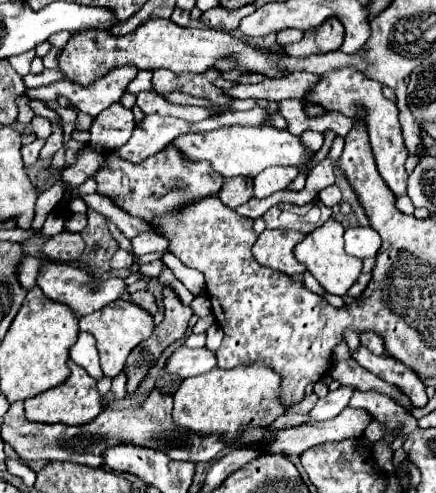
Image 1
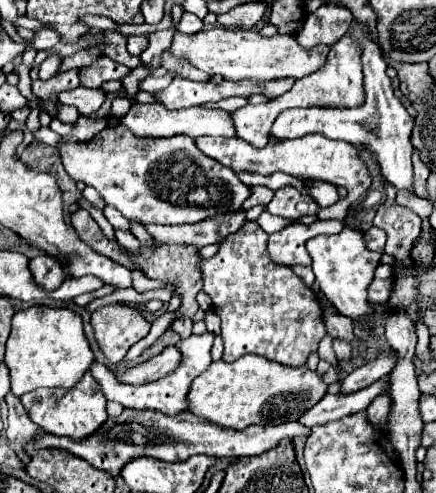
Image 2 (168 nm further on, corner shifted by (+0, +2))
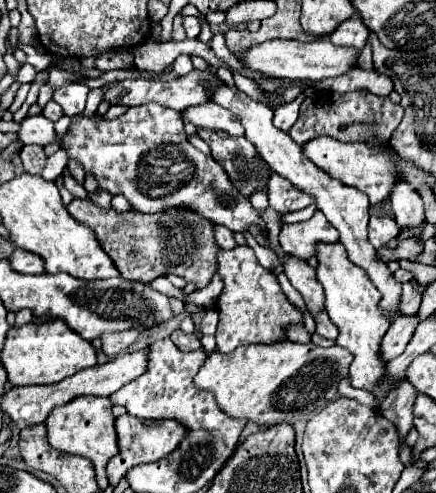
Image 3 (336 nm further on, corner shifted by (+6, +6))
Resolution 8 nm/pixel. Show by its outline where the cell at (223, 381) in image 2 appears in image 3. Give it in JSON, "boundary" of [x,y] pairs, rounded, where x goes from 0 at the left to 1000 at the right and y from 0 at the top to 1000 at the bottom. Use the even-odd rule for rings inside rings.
{"boundary":[[[651,688],[651,692],[619,696],[619,700],[601,700],[601,696],[555,700],[555,704],[537,708],[532,716],[491,712],[468,732],[454,761],[445,765],[445,777],[459,789],[482,789],[491,797],[505,830],[518,834],[528,846],[569,850],[592,862],[619,866],[619,862],[638,862],[647,854],[674,854],[688,846],[702,850],[706,842],[739,834],[757,813],[766,813],[775,805],[775,777],[789,765],[798,765],[803,736],[807,736],[807,720],[775,700],[743,708],[720,696],[693,700],[693,696],[670,696],[670,692]]]}

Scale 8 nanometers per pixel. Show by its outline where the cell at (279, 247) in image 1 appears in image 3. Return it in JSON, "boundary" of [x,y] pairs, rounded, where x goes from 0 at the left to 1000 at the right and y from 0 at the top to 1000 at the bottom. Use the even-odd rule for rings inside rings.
{"boundary":[[[725,428],[716,444],[697,452],[651,456],[642,469],[642,501],[688,525],[711,525],[725,513],[729,493],[771,493],[775,469],[748,448],[748,440]]]}

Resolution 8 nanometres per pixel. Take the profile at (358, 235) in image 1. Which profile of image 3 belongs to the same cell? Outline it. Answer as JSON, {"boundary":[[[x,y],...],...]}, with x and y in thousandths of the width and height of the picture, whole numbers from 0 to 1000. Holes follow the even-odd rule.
{"boundary":[[[849,436],[849,452],[844,452],[844,481],[849,481],[849,493],[867,505],[876,497],[885,497],[894,485],[904,485],[908,477],[917,473],[904,440],[890,440],[890,436]]]}

